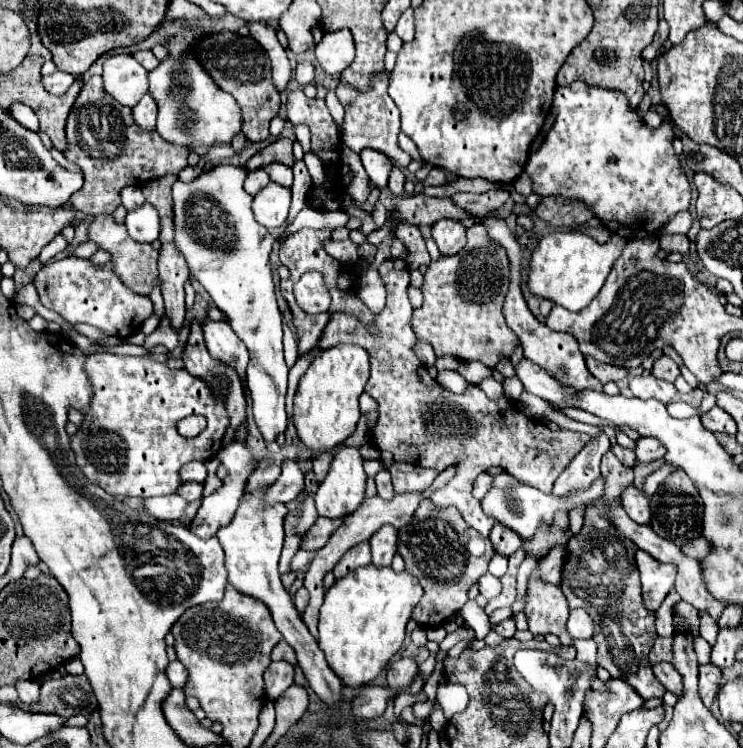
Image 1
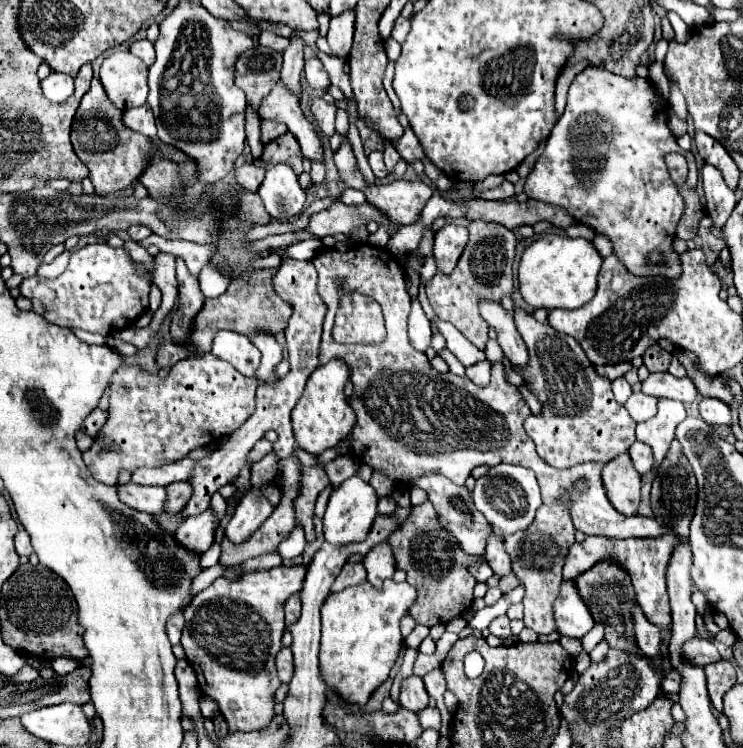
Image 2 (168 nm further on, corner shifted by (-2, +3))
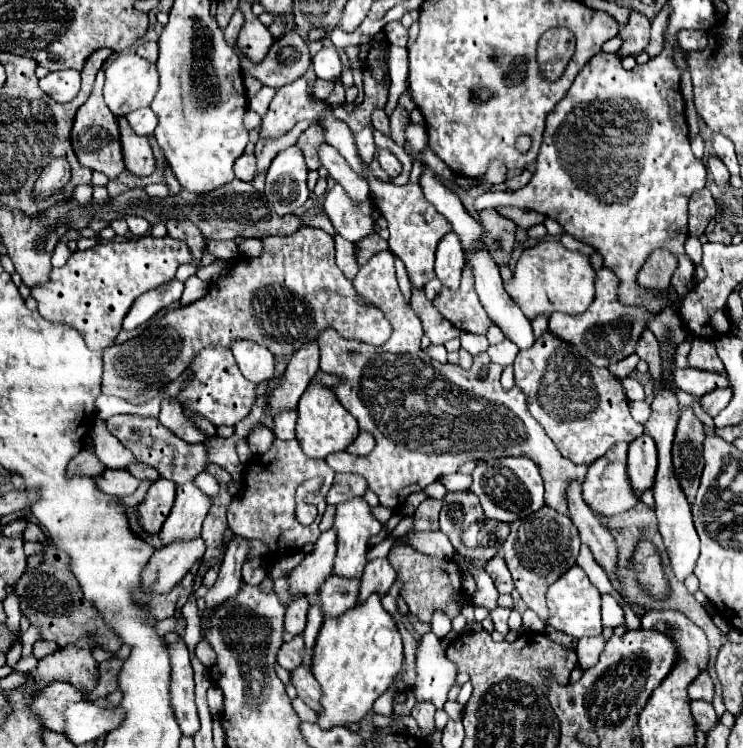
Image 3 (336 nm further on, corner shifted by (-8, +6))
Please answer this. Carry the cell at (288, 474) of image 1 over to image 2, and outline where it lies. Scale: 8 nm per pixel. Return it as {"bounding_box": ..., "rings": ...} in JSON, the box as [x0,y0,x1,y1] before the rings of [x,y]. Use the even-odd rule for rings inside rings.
{"bounding_box":[226,489,274,543],"rings":[[[252,489],[236,507],[234,517],[230,519],[226,527],[226,537],[234,543],[246,541],[274,511],[274,505],[258,493],[258,489]]]}

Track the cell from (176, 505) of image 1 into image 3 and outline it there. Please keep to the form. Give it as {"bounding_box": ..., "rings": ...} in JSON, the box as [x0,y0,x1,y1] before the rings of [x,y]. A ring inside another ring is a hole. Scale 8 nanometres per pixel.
{"bounding_box":[94,468,140,496],"rings":[[[106,468],[104,474],[100,474],[98,478],[94,478],[94,484],[98,486],[98,490],[110,496],[128,496],[138,488],[138,482],[140,480],[134,478],[130,472],[110,470],[110,468]]]}

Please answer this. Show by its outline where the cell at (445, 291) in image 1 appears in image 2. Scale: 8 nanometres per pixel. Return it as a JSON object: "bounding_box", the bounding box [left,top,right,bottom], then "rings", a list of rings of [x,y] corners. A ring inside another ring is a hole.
{"bounding_box":[426,221,516,349],"rings":[[[472,221],[468,225],[468,231],[470,231],[470,241],[464,253],[460,255],[454,273],[444,275],[436,271],[436,275],[426,285],[426,295],[438,319],[450,321],[470,343],[474,343],[478,349],[484,349],[488,341],[488,323],[480,317],[478,305],[482,299],[500,303],[504,295],[512,297],[514,291],[512,263],[514,263],[516,237],[510,229],[486,221]]]}

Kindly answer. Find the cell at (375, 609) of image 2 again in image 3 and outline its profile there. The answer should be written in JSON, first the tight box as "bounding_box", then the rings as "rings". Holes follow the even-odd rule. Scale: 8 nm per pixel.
{"bounding_box":[312,558,402,730],"rings":[[[376,558],[366,564],[360,578],[358,600],[366,600],[362,606],[348,610],[338,618],[326,618],[314,644],[314,662],[312,674],[320,682],[322,694],[320,712],[316,724],[322,730],[332,730],[334,726],[348,726],[360,722],[374,702],[388,690],[402,666],[402,638],[396,630],[394,618],[382,608],[380,596],[390,590],[396,580],[396,572],[390,568],[386,558]]]}

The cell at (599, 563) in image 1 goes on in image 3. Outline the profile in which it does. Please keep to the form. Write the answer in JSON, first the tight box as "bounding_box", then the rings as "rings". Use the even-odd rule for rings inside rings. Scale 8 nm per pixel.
{"bounding_box":[688,672,714,702],"rings":[[[702,672],[702,674],[692,682],[692,686],[688,688],[688,692],[690,692],[690,698],[692,698],[692,700],[712,702],[712,698],[714,698],[714,680],[708,676],[708,672]]]}

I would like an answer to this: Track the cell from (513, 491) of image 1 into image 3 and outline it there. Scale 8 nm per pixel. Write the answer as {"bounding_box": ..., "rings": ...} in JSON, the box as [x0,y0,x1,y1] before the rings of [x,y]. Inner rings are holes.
{"bounding_box":[470,458,544,522],"rings":[[[494,458],[494,462],[476,462],[470,492],[478,496],[484,514],[500,522],[514,522],[544,506],[542,476],[538,466],[528,458]]]}

